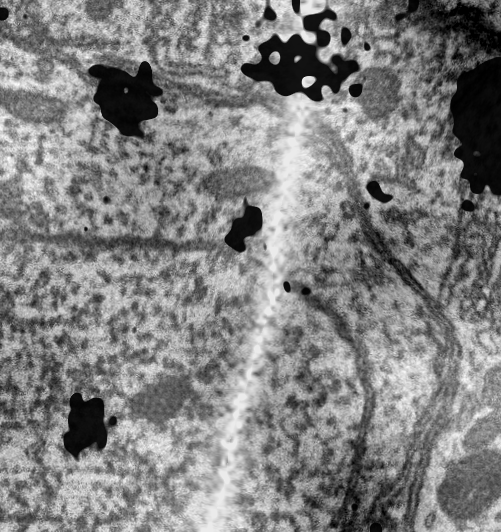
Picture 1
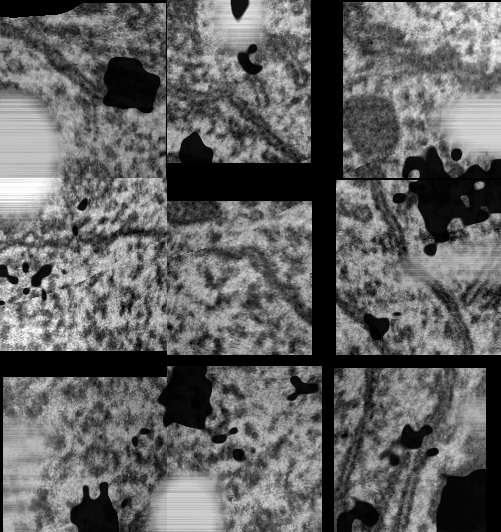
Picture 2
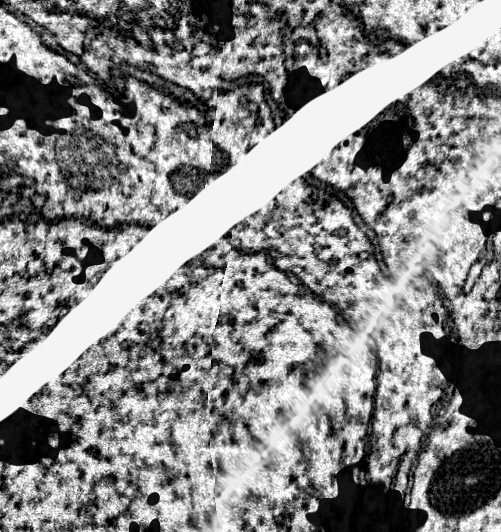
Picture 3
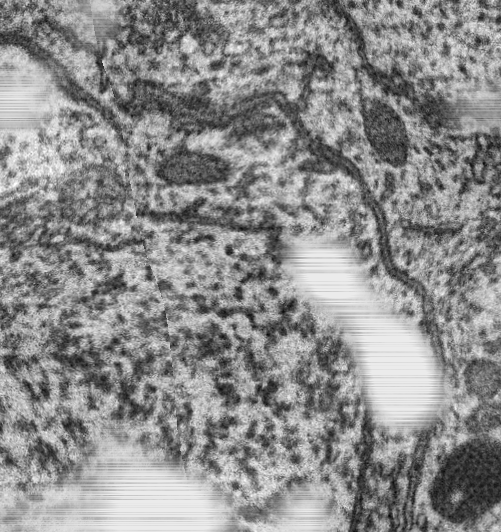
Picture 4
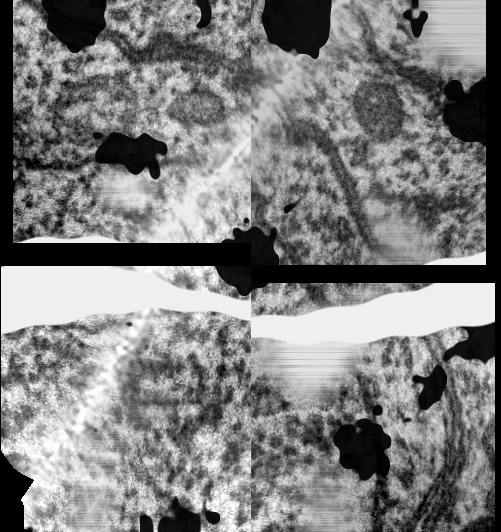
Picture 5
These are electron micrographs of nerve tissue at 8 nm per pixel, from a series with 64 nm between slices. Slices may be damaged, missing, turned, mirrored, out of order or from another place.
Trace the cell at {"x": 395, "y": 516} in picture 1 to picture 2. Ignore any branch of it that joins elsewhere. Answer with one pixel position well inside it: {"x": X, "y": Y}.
{"x": 390, "y": 517}

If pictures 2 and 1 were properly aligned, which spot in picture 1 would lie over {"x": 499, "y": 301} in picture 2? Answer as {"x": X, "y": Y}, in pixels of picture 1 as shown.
{"x": 480, "y": 298}

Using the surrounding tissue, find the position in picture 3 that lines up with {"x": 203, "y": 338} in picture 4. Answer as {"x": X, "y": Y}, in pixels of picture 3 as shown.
{"x": 199, "y": 387}

